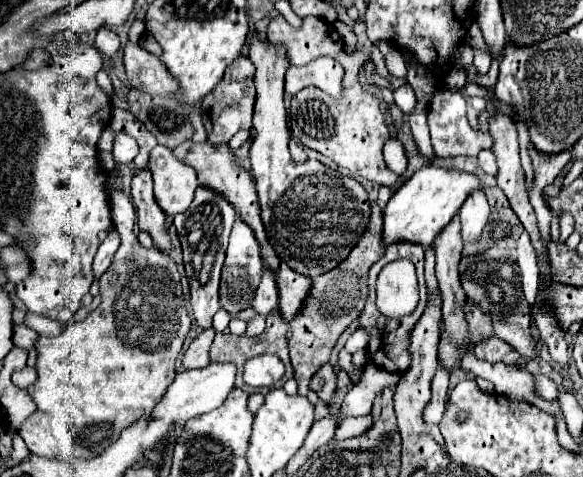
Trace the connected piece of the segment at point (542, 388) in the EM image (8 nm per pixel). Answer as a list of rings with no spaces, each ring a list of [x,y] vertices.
[[[535,375],[535,389],[543,399],[555,399],[559,395],[557,385],[551,379],[547,379],[545,375]]]

